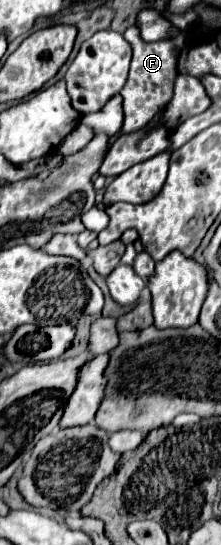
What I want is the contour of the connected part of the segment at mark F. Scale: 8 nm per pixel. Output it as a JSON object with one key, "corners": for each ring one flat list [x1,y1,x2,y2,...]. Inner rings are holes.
{"corners":[[130,25,124,31,124,39,132,47,132,65,130,65,128,83,120,93,124,97,124,125,120,129,120,135,128,135,128,133,136,133,136,131,144,129,154,119,154,115,164,111,164,107,170,103,172,91,174,91,174,81,178,77,176,51,188,43,186,33,178,33,174,37,162,39,162,41,146,43,140,37,138,25]]}

